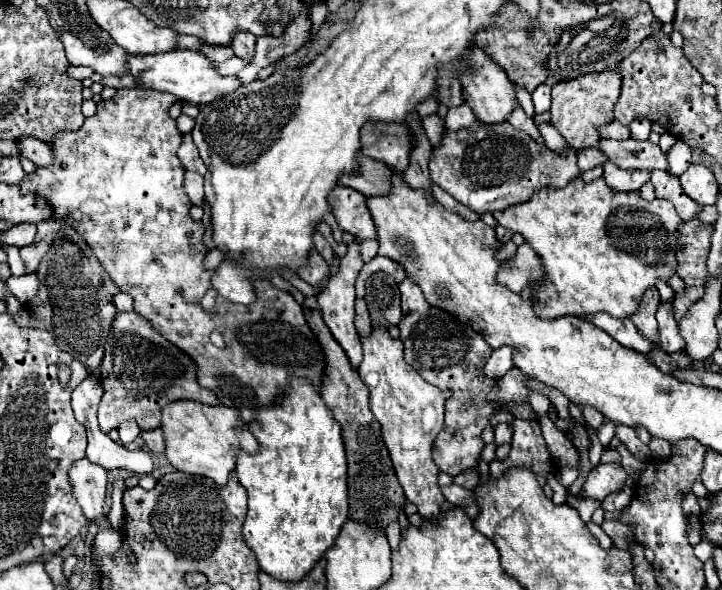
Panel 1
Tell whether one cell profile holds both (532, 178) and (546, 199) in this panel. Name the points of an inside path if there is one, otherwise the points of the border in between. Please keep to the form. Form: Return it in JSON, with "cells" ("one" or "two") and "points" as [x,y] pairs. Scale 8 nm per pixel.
{"cells":"two","points":[[493,213],[507,210],[511,206],[523,205],[525,202],[530,201],[540,189],[564,188],[578,175]]}

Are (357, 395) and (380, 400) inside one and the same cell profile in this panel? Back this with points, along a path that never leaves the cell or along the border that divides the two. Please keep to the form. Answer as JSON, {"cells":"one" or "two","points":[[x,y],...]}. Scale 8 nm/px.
{"cells":"two","points":[[356,367],[359,376],[369,389],[370,407],[375,418],[381,424],[383,440],[389,451],[389,456],[398,478]]}

